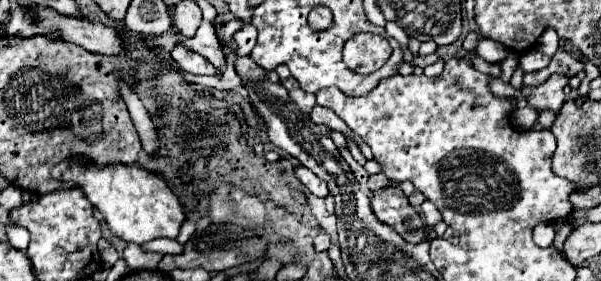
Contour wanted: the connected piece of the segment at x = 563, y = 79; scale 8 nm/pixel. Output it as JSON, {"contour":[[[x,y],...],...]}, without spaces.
{"contour":[[[555,74],[551,76],[547,82],[543,82],[537,88],[527,88],[523,86],[523,96],[527,100],[529,106],[533,106],[537,112],[545,112],[551,110],[555,114],[559,114],[563,102],[565,102],[565,94],[563,94],[563,86],[569,82],[567,76]]]}

